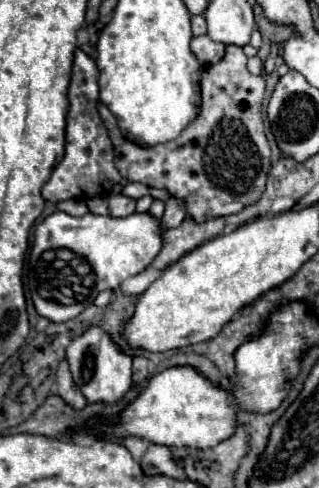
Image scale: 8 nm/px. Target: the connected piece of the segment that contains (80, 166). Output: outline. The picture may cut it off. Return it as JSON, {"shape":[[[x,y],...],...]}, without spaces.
{"shape":[[[81,49],[75,53],[73,73],[69,83],[69,113],[67,113],[67,133],[65,133],[65,157],[53,169],[51,179],[43,187],[43,197],[51,203],[63,199],[87,199],[93,197],[95,191],[103,189],[103,175],[111,175],[111,189],[121,181],[119,171],[113,163],[113,145],[109,139],[109,131],[105,129],[99,113],[97,113],[97,99],[99,99],[99,69],[91,57],[87,57]]]}

